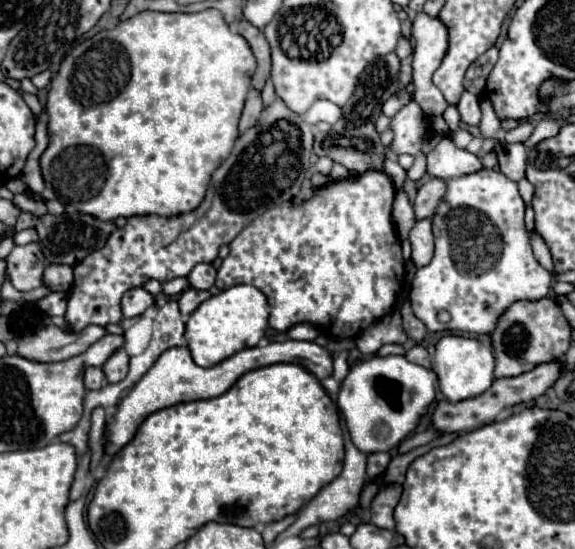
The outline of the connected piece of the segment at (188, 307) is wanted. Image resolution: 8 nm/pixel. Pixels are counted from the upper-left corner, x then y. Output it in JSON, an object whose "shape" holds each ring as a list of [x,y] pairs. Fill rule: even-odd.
{"shape":[[[192,287],[184,289],[184,291],[180,293],[180,297],[178,297],[180,313],[182,313],[182,315],[190,315],[190,313],[192,313],[200,303],[204,303],[208,297],[210,297],[208,291],[196,291],[196,289],[192,289]]]}

